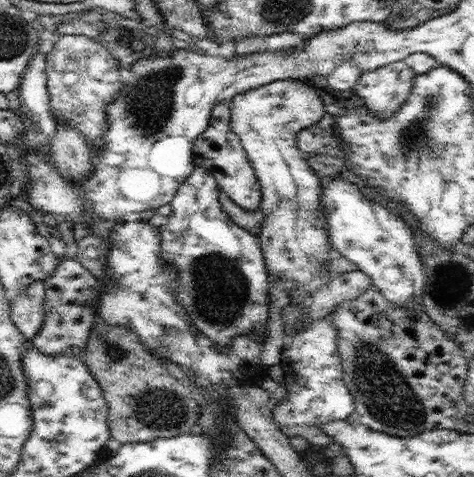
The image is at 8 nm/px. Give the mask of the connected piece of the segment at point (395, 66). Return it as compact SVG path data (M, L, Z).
M404 61L385 64L378 70L365 72L351 92L355 92L379 119L395 115L406 103L415 74Z

